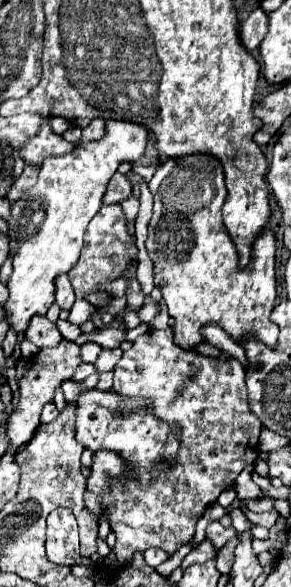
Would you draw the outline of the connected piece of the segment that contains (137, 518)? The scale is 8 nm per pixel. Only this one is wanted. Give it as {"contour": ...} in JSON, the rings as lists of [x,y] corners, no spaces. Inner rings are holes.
{"contour":[[[151,328],[143,336],[139,336],[133,342],[131,350],[123,352],[123,358],[119,360],[113,372],[115,372],[113,390],[125,398],[123,410],[127,412],[149,410],[155,418],[167,422],[171,430],[175,432],[181,430],[181,442],[179,442],[181,446],[173,466],[163,462],[155,470],[151,470],[151,482],[147,486],[139,482],[139,474],[117,452],[111,450],[95,452],[91,464],[91,476],[87,478],[85,506],[91,514],[99,516],[103,512],[105,518],[109,520],[109,526],[117,536],[115,552],[121,564],[125,562],[129,564],[135,552],[145,552],[151,546],[161,548],[169,556],[173,556],[183,544],[187,544],[193,538],[197,520],[203,516],[205,508],[211,506],[211,502],[215,502],[223,490],[235,484],[235,478],[245,466],[257,460],[259,454],[257,442],[263,424],[247,404],[243,366],[235,358],[221,362],[219,358],[209,358],[203,354],[187,354],[185,350],[179,350],[179,346],[175,346],[173,342],[171,328],[165,330]]]}

